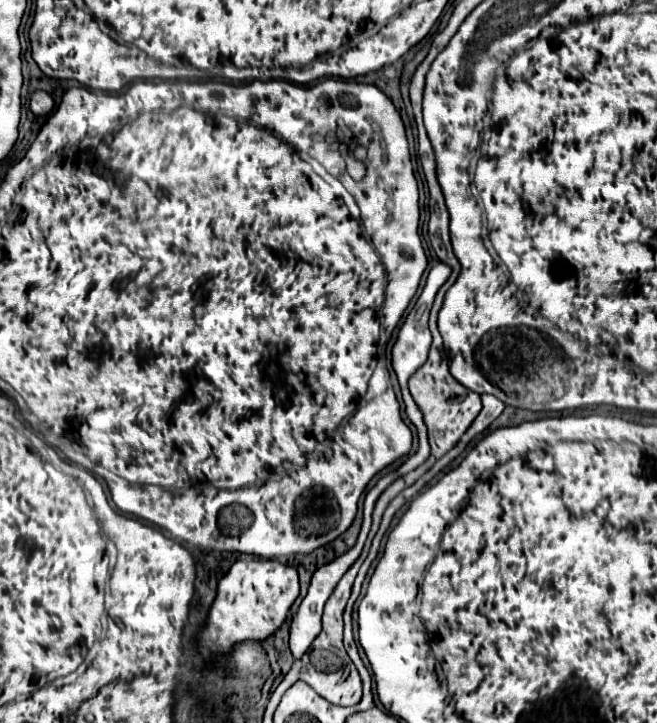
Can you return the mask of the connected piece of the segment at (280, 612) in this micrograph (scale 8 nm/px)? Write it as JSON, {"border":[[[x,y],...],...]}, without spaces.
{"border":[[[239,559],[218,583],[218,595],[208,613],[208,625],[200,633],[200,653],[228,653],[236,643],[266,639],[286,619],[290,605],[300,593],[298,571],[276,559]]]}

